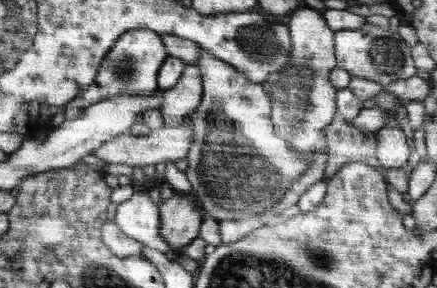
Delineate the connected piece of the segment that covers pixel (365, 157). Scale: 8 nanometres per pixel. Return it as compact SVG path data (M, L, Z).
M335 115L323 129L322 144L326 145L327 164L323 182L335 176L345 164L361 161L375 170L384 172L379 165L376 152L376 132L366 132L355 128L351 122Z

